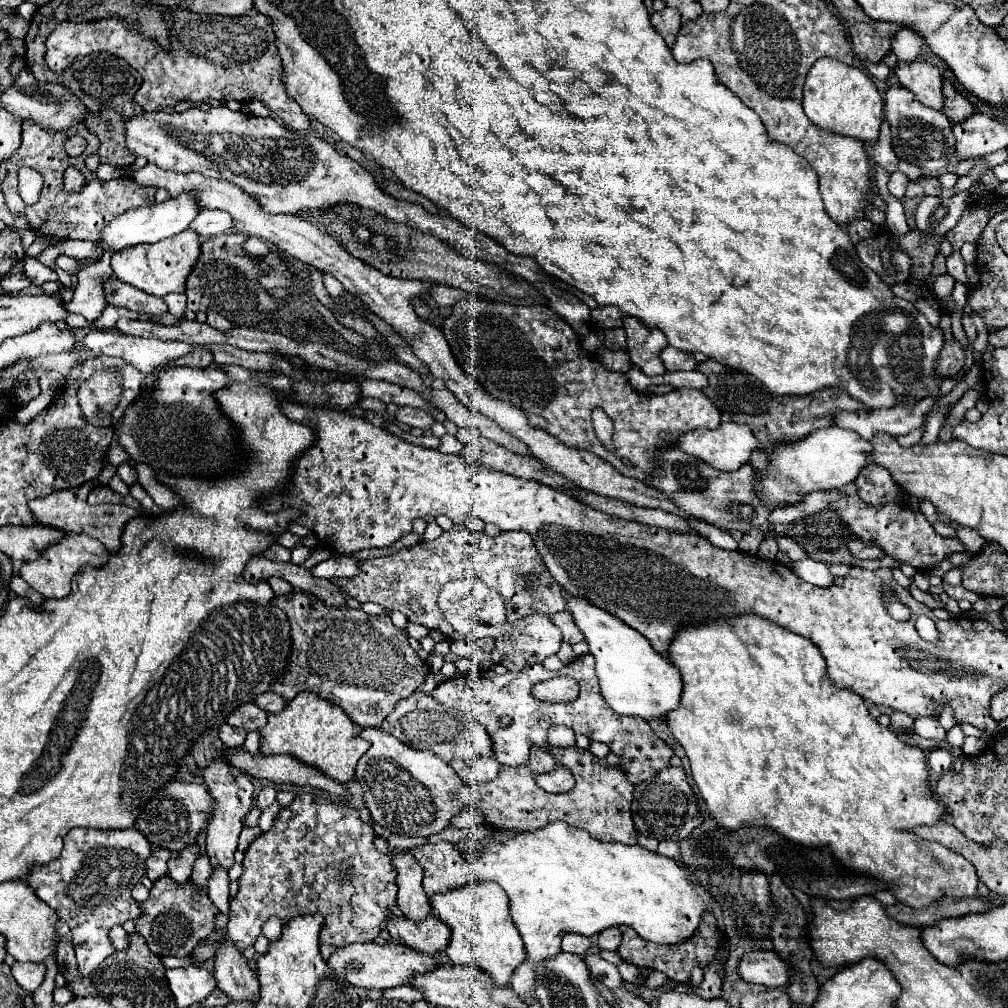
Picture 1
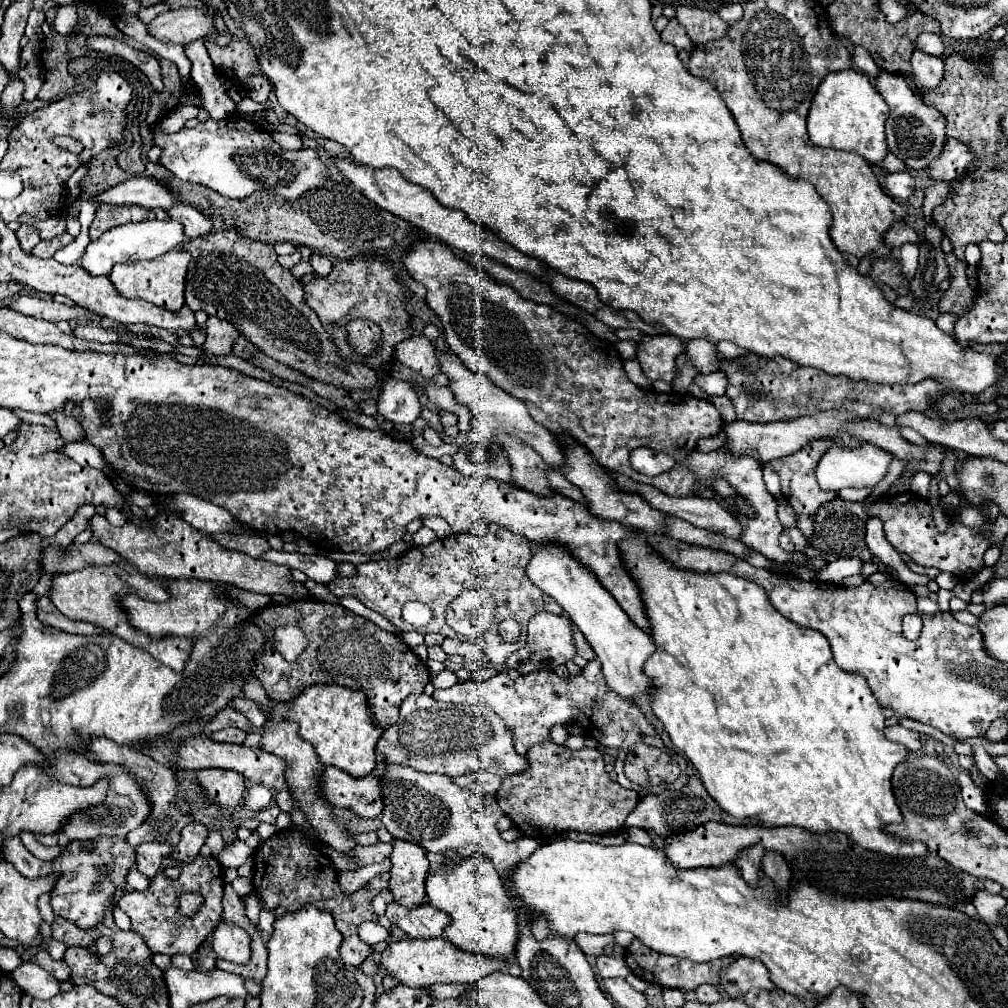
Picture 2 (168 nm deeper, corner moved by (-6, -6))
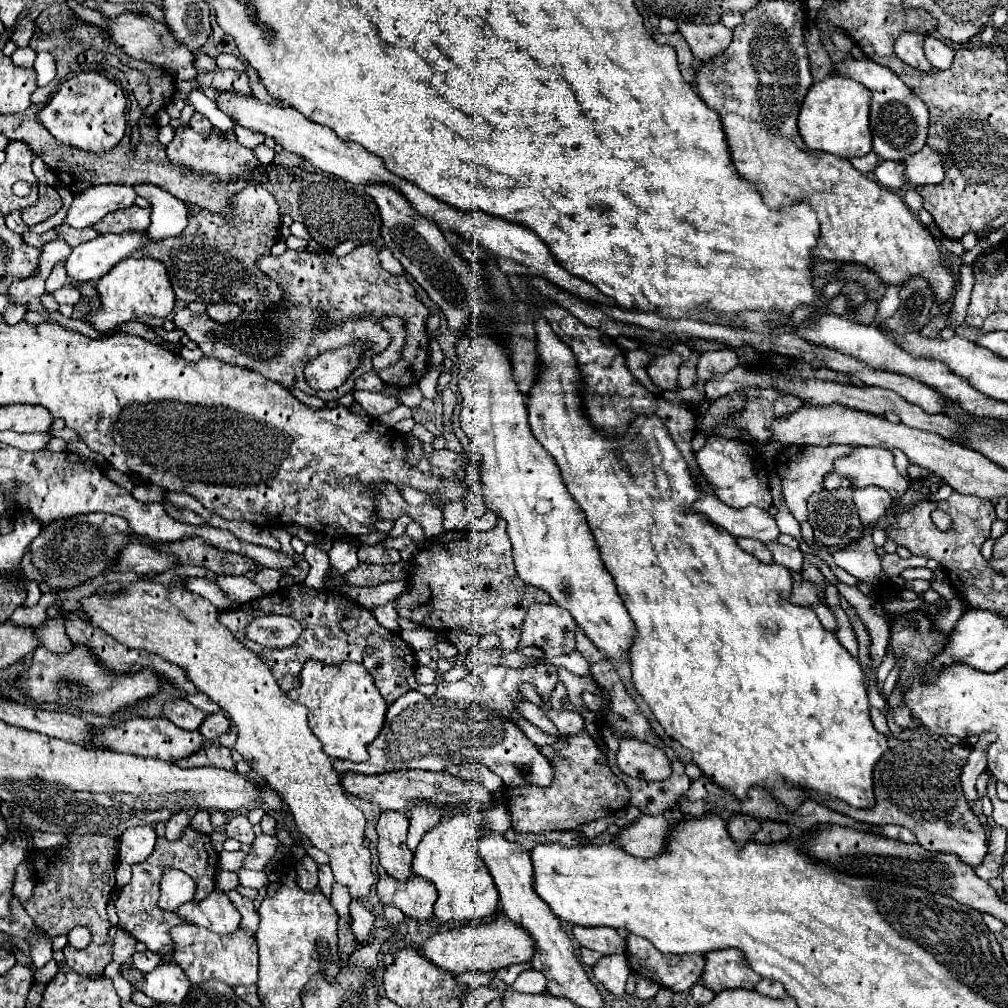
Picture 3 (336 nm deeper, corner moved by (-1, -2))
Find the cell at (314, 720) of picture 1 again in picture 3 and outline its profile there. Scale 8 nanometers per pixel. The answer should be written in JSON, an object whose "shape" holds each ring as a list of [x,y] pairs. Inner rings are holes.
{"shape":[[[307,660],[301,670],[301,684],[289,692],[289,698],[309,708],[309,728],[321,740],[329,758],[351,762],[367,760],[367,744],[381,732],[387,702],[375,688],[373,676],[365,666],[353,662],[331,666],[319,660]]]}

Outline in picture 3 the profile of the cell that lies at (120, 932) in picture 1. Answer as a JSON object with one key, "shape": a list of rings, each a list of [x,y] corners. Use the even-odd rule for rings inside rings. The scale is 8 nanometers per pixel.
{"shape":[[[75,926],[71,932],[69,932],[69,946],[73,948],[85,948],[89,944],[89,930],[83,928],[83,926]]]}

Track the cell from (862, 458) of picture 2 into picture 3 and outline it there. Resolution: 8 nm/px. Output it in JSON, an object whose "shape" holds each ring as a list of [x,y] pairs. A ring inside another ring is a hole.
{"shape":[[[857,446],[851,456],[839,458],[835,470],[851,480],[851,484],[879,486],[889,490],[891,498],[899,498],[909,488],[909,476],[903,476],[893,460],[893,454],[885,448]]]}

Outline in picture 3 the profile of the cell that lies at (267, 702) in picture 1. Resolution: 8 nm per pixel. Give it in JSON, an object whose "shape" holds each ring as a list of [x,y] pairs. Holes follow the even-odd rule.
{"shape":[[[197,692],[197,694],[193,694],[193,696],[185,696],[185,700],[191,702],[195,708],[207,712],[207,714],[211,714],[211,712],[221,712],[221,708],[219,708],[215,702],[211,702],[211,698],[209,698],[207,694],[203,694],[203,692]]]}

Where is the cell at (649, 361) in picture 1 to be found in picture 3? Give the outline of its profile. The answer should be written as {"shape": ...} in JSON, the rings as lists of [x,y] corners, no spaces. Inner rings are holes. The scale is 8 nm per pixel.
{"shape":[[[669,352],[665,356],[655,356],[649,366],[647,366],[647,374],[653,380],[655,386],[659,386],[661,390],[679,390],[677,384],[677,376],[679,376],[679,366],[683,364],[683,358],[677,352]]]}

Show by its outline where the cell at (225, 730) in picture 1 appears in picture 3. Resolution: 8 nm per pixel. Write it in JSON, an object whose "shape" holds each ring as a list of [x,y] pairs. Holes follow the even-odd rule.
{"shape":[[[215,712],[215,714],[209,714],[205,720],[203,720],[203,724],[201,724],[201,728],[199,728],[199,732],[207,738],[207,740],[217,740],[223,732],[227,732],[229,730],[229,720],[227,720],[227,716],[223,714],[223,712]]]}

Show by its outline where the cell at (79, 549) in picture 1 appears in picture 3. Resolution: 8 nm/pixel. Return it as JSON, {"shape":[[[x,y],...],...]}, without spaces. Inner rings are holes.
{"shape":[[[137,580],[133,582],[125,594],[115,594],[113,598],[105,600],[103,596],[93,594],[91,598],[81,600],[81,610],[89,614],[91,622],[105,630],[109,636],[113,636],[117,642],[129,646],[129,648],[141,648],[151,654],[157,654],[181,668],[187,670],[189,680],[205,692],[221,710],[225,710],[235,728],[237,728],[237,742],[235,750],[243,756],[243,760],[249,764],[249,768],[265,780],[273,790],[281,794],[281,798],[289,804],[295,824],[299,832],[303,832],[311,844],[319,850],[323,850],[331,862],[331,870],[337,884],[343,884],[349,888],[349,896],[353,900],[367,900],[375,878],[371,872],[371,854],[363,846],[363,828],[365,828],[365,816],[363,812],[345,796],[343,786],[339,782],[337,772],[331,766],[331,758],[323,752],[321,742],[315,738],[315,734],[307,726],[307,708],[299,702],[293,702],[283,690],[279,690],[269,666],[253,654],[249,648],[245,648],[219,620],[215,606],[205,600],[199,594],[193,594],[183,588],[169,588],[155,582]]]}

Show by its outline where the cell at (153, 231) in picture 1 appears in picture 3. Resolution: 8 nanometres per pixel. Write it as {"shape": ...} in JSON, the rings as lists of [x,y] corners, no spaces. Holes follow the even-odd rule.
{"shape":[[[127,232],[127,234],[101,234],[91,242],[79,244],[65,260],[67,276],[73,282],[99,280],[117,262],[141,250],[141,244],[145,240],[147,240],[145,232]]]}

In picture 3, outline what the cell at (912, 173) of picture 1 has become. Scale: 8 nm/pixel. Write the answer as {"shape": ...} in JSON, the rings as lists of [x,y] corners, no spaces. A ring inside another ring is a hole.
{"shape":[[[869,152],[869,154],[863,156],[863,158],[853,158],[853,160],[851,160],[851,164],[853,164],[861,174],[873,172],[873,168],[875,168],[879,162],[881,162],[881,158],[879,158],[875,152]]]}

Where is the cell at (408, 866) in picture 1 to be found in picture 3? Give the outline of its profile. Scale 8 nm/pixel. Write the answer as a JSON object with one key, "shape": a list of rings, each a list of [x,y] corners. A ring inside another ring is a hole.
{"shape":[[[395,810],[381,812],[377,822],[379,862],[385,868],[385,872],[397,880],[407,880],[413,874],[411,872],[413,852],[405,844],[407,830],[409,830],[409,818],[405,812]]]}

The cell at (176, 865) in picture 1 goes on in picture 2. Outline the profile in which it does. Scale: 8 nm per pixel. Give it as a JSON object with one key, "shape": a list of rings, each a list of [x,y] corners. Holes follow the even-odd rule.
{"shape":[[[192,822],[190,826],[186,826],[182,830],[182,838],[180,838],[180,844],[172,850],[172,858],[178,860],[178,862],[192,862],[194,858],[198,858],[200,854],[200,848],[204,846],[206,842],[206,836],[208,836],[208,830],[204,828],[204,824],[200,822]]]}

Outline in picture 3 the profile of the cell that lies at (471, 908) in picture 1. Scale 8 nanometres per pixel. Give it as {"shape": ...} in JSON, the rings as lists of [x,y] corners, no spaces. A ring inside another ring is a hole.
{"shape":[[[501,802],[487,812],[471,812],[471,814],[455,814],[449,818],[441,818],[441,822],[427,830],[423,840],[419,842],[413,858],[413,872],[431,880],[439,892],[437,902],[433,904],[433,912],[439,922],[449,920],[473,920],[473,918],[487,918],[497,914],[499,892],[495,882],[477,854],[477,840],[483,836],[483,830],[491,830],[497,834],[505,834],[511,828],[511,814],[507,804]]]}

